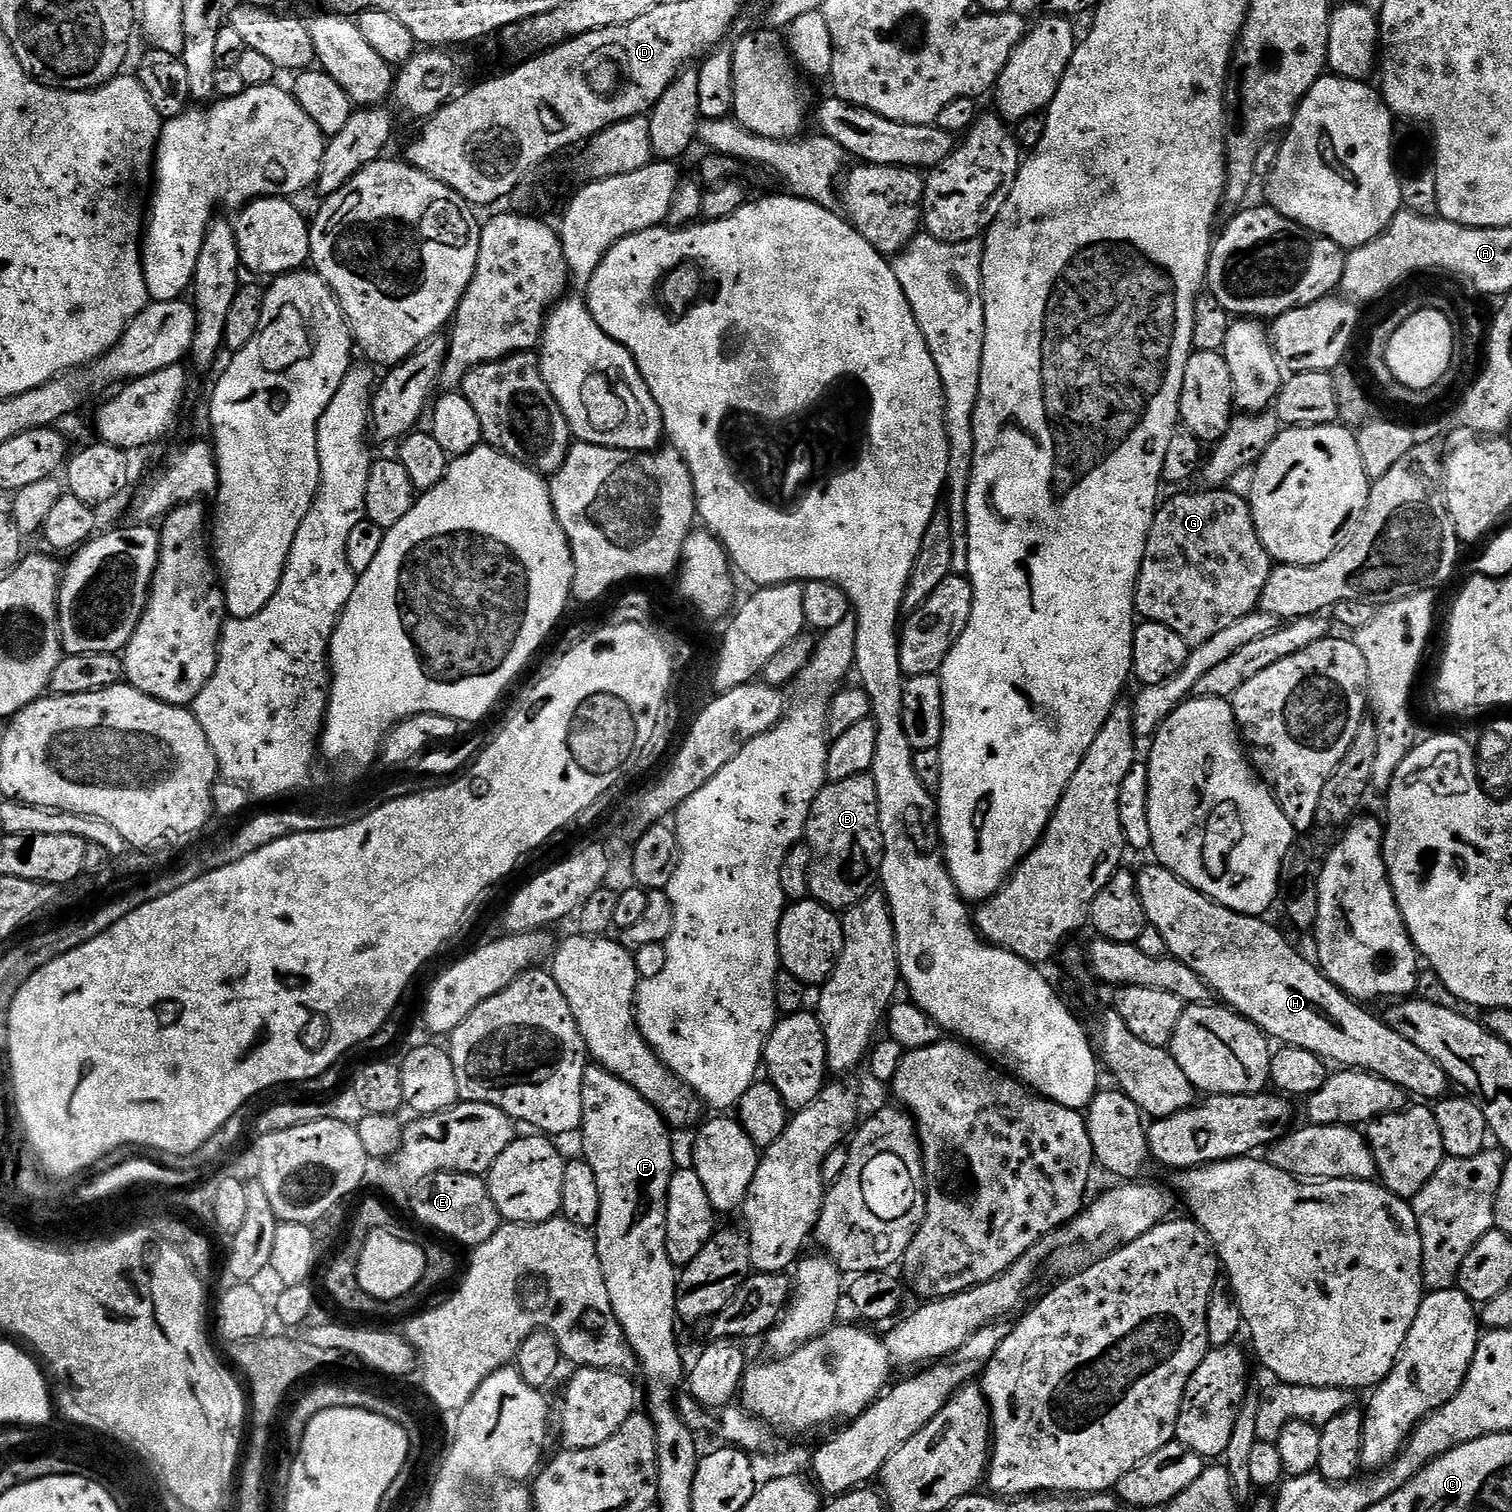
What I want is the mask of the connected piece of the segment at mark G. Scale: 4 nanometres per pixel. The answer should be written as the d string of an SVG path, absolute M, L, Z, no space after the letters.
M1227 487L1203 491L1172 496L1157 507L1148 531L1140 577L1136 580L1137 613L1144 620L1170 626L1170 630L1190 646L1210 642L1214 634L1226 630L1226 626L1238 622L1238 618L1246 618L1246 614L1257 611L1262 586L1266 586L1266 578L1270 578L1274 567L1271 554L1258 538L1251 503L1229 492Z

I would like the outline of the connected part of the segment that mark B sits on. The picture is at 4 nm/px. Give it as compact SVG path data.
M871 775L855 776L845 780L825 783L824 789L814 798L808 815L808 825L804 828L804 840L808 845L812 861L808 875L808 891L811 899L833 910L853 908L862 897L877 887L882 866L884 843L878 818L878 798Z

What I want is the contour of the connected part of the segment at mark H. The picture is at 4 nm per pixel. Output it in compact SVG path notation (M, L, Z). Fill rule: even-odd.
M1152 862L1149 868L1139 869L1136 889L1142 898L1148 924L1156 928L1158 934L1162 934L1168 955L1193 968L1213 993L1217 997L1221 996L1219 999L1227 1007L1253 1020L1273 1041L1280 1040L1276 1042L1310 1050L1325 1062L1336 1063L1336 1066L1348 1070L1372 1072L1386 1082L1394 1082L1394 1086L1404 1089L1413 1097L1421 1096L1424 1102L1435 1102L1441 1096L1449 1095L1450 1084L1446 1070L1442 1070L1442 1066L1438 1066L1430 1054L1425 1054L1420 1047L1414 1046L1414 1042L1402 1038L1402 1034L1384 1023L1377 1013L1375 1016L1367 1012L1363 1003L1353 1000L1337 984L1330 982L1311 959L1308 961L1302 953L1296 952L1295 946L1274 925L1267 924L1267 919L1243 916L1240 912L1217 904L1184 880L1179 880L1159 862Z

